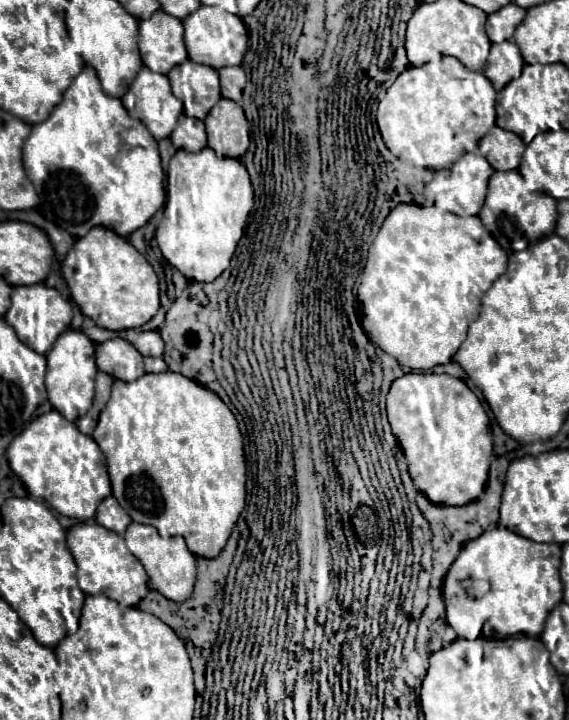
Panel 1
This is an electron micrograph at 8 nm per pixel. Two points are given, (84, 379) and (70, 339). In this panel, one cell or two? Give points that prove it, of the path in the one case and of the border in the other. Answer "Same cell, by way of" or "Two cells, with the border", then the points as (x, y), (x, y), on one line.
Same cell, by way of (80, 349)

